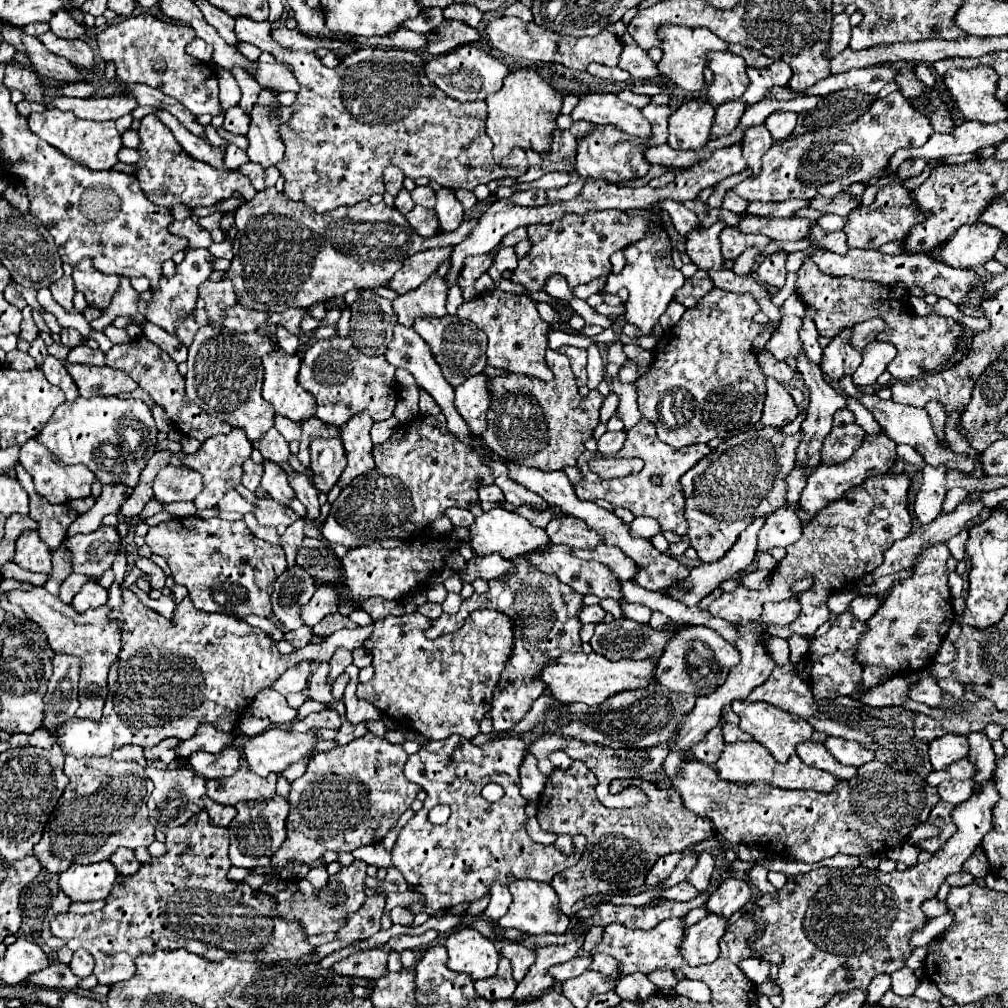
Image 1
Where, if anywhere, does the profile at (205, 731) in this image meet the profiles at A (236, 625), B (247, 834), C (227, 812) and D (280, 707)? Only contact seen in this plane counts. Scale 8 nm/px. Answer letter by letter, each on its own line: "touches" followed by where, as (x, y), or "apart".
A: touches (208, 723)
B: apart
C: apart
D: apart

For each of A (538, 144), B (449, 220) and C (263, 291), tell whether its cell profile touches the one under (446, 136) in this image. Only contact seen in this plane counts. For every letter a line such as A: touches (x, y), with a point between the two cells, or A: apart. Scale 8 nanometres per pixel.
A: touches (492, 140)
B: touches (448, 188)
C: touches (304, 203)

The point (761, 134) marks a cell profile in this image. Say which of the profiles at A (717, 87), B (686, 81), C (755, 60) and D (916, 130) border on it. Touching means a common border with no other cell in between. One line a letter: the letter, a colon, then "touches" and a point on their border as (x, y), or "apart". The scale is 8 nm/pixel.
A: apart
B: apart
C: apart
D: touches (760, 160)

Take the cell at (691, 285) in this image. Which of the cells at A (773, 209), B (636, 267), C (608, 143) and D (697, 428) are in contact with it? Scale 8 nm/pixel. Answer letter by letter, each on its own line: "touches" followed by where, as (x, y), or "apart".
A: apart
B: touches (678, 289)
C: apart
D: touches (700, 298)

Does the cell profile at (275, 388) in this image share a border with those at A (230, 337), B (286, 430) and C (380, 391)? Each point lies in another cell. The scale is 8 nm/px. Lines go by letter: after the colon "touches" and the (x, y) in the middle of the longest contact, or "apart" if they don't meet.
A: touches (263, 379)
B: touches (288, 418)
C: touches (306, 389)

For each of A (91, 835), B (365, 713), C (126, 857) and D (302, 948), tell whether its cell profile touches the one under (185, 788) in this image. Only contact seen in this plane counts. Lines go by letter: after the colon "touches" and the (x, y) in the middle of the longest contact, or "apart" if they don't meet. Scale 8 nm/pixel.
A: touches (148, 798)
B: apart
C: apart
D: touches (186, 822)

